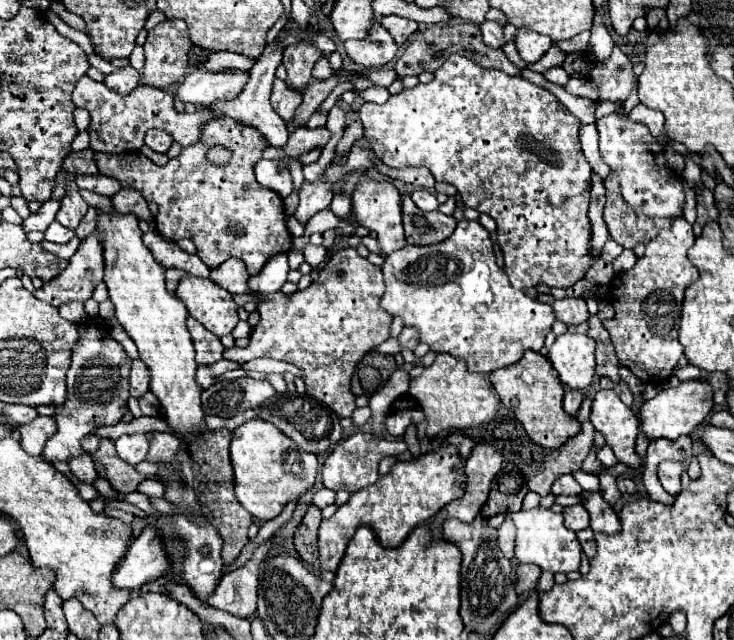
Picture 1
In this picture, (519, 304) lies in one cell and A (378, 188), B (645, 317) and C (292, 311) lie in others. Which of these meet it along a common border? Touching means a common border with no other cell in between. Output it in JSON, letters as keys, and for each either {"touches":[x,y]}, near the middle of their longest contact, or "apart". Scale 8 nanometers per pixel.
{"A":{"touches":[396,250]},"B":"apart","C":{"touches":[382,296]}}

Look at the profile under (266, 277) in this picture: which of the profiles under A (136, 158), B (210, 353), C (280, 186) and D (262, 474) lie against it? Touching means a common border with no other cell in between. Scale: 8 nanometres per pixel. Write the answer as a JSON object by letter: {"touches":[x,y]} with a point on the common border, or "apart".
{"A":{"touches":[267,261]},"B":"apart","C":"apart","D":"apart"}

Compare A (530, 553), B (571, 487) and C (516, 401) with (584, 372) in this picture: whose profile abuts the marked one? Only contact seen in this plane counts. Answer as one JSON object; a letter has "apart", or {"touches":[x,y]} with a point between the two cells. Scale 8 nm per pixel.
{"A":"apart","B":"apart","C":{"touches":[556,373]}}

